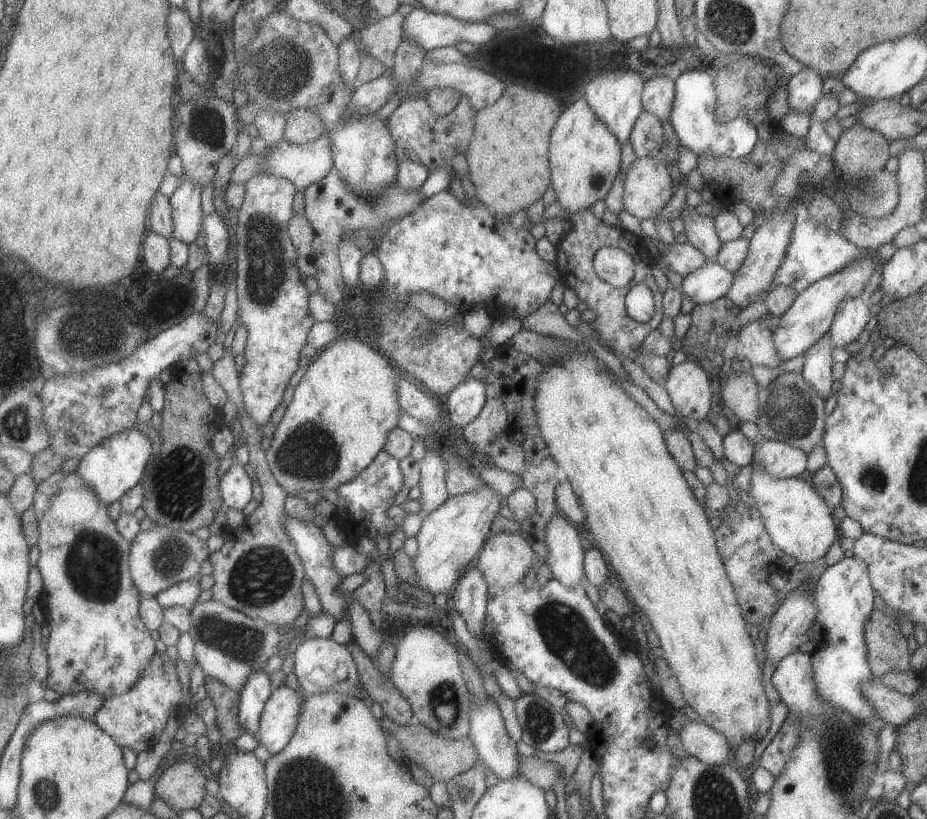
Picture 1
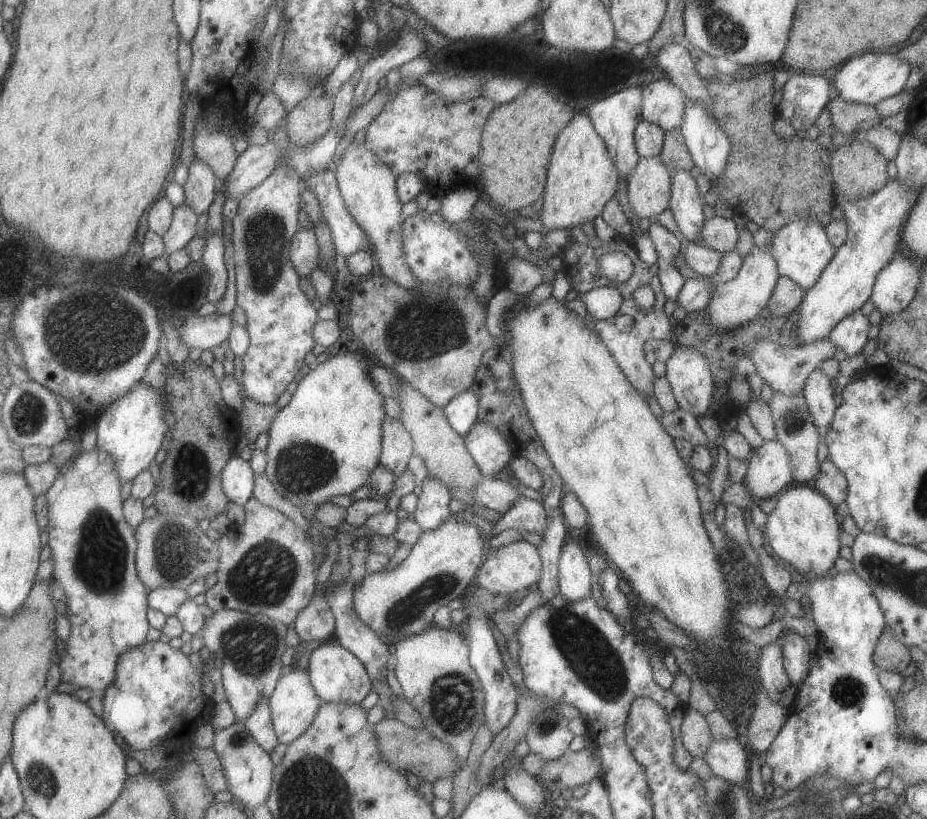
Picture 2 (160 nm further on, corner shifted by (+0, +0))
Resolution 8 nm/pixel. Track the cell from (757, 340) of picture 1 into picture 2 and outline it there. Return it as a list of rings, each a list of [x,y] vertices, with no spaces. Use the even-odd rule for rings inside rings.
[[[828,336],[810,343],[799,344],[795,348],[786,348],[767,339],[758,339],[754,343],[749,358],[756,368],[756,373],[772,388],[773,392],[796,395],[802,394],[808,374],[813,369],[817,369],[820,362],[833,357],[836,348],[835,343],[832,343]]]

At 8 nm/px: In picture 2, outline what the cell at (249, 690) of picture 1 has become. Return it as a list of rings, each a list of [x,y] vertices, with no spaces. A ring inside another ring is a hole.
[[[261,699],[255,710],[243,721],[252,739],[269,754],[279,743],[274,733],[267,699]]]

